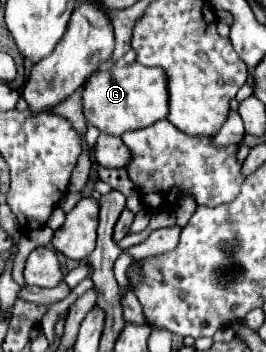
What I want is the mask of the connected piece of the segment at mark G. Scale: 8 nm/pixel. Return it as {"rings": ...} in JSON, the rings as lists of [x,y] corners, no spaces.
{"rings":[[[139,62],[127,66],[113,66],[107,72],[95,72],[83,86],[81,92],[83,114],[91,126],[99,132],[121,136],[127,130],[145,128],[161,118],[167,118],[167,100],[165,76],[161,68],[141,66]]]}

